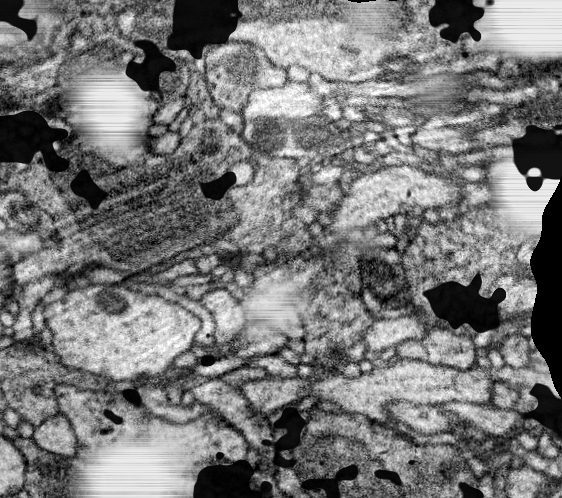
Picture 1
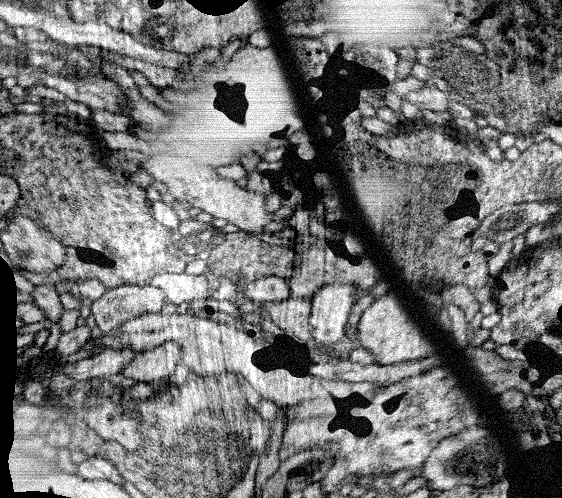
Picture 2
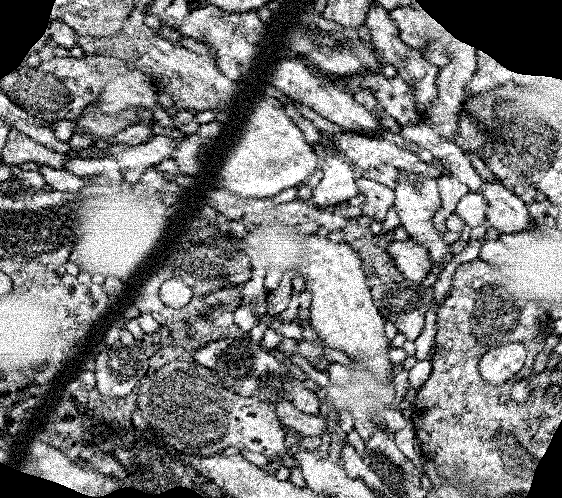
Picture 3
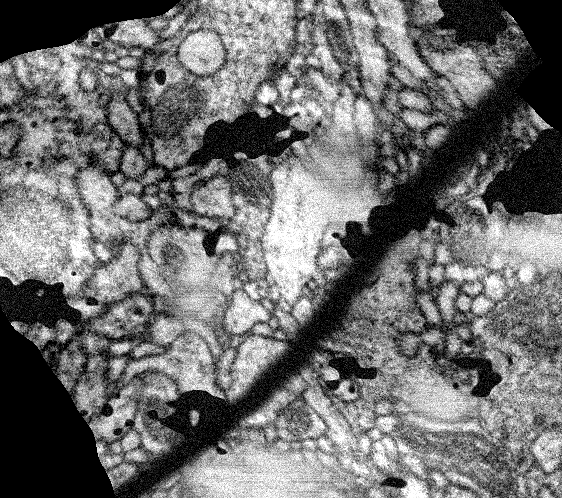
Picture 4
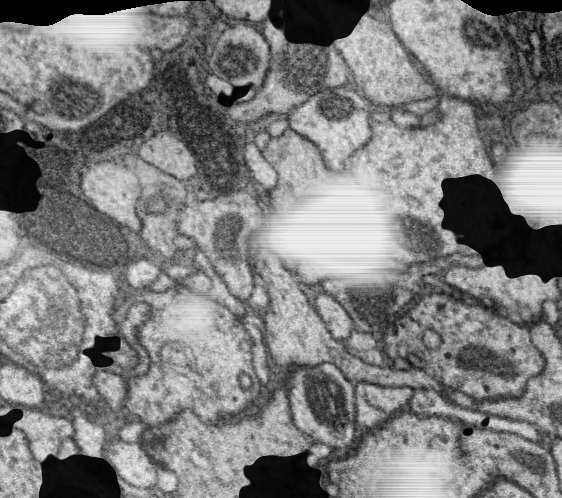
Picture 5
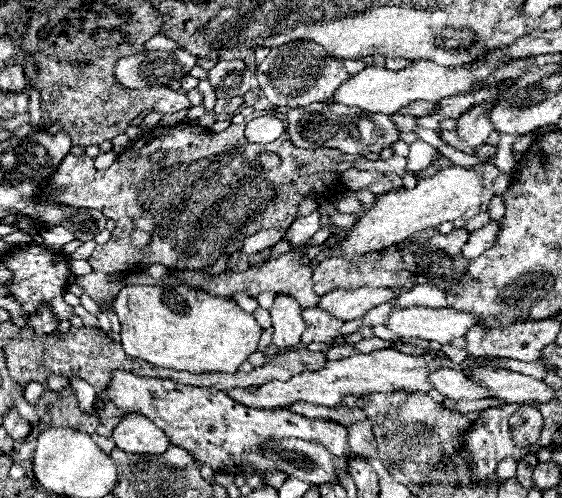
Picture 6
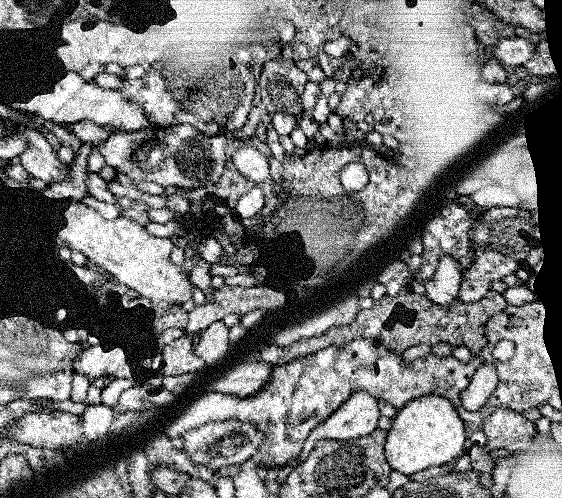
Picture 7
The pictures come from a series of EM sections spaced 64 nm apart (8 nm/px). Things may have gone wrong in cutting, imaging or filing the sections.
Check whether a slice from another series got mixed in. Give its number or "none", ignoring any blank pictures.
5

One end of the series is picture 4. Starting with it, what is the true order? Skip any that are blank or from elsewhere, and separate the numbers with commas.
4, 3, 7, 6, 2, 1

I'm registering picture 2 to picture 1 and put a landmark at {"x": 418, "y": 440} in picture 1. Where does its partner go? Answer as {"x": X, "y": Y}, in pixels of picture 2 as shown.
{"x": 138, "y": 395}

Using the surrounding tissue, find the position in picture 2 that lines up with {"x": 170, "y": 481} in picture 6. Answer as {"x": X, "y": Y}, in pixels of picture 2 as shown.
{"x": 467, "y": 463}

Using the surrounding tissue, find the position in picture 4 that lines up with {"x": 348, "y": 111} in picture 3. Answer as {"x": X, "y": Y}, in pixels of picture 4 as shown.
{"x": 189, "y": 348}

